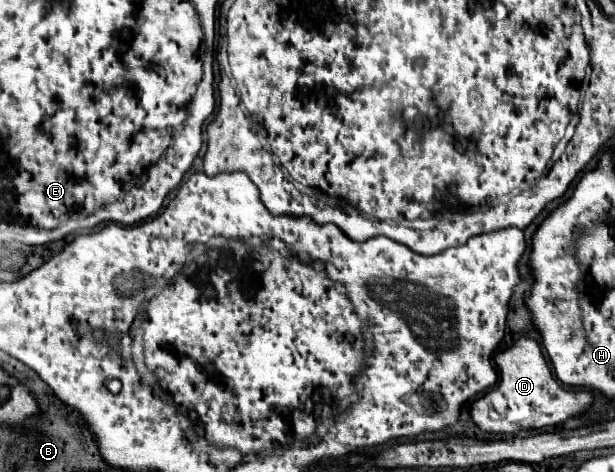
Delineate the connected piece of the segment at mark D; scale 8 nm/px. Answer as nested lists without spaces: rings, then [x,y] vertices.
[[[519,339],[509,349],[495,355],[495,363],[501,371],[499,385],[485,397],[477,399],[471,407],[473,421],[483,431],[513,433],[521,429],[539,429],[545,425],[565,423],[569,417],[581,415],[591,403],[589,391],[569,391],[549,371],[539,345],[533,339]]]

